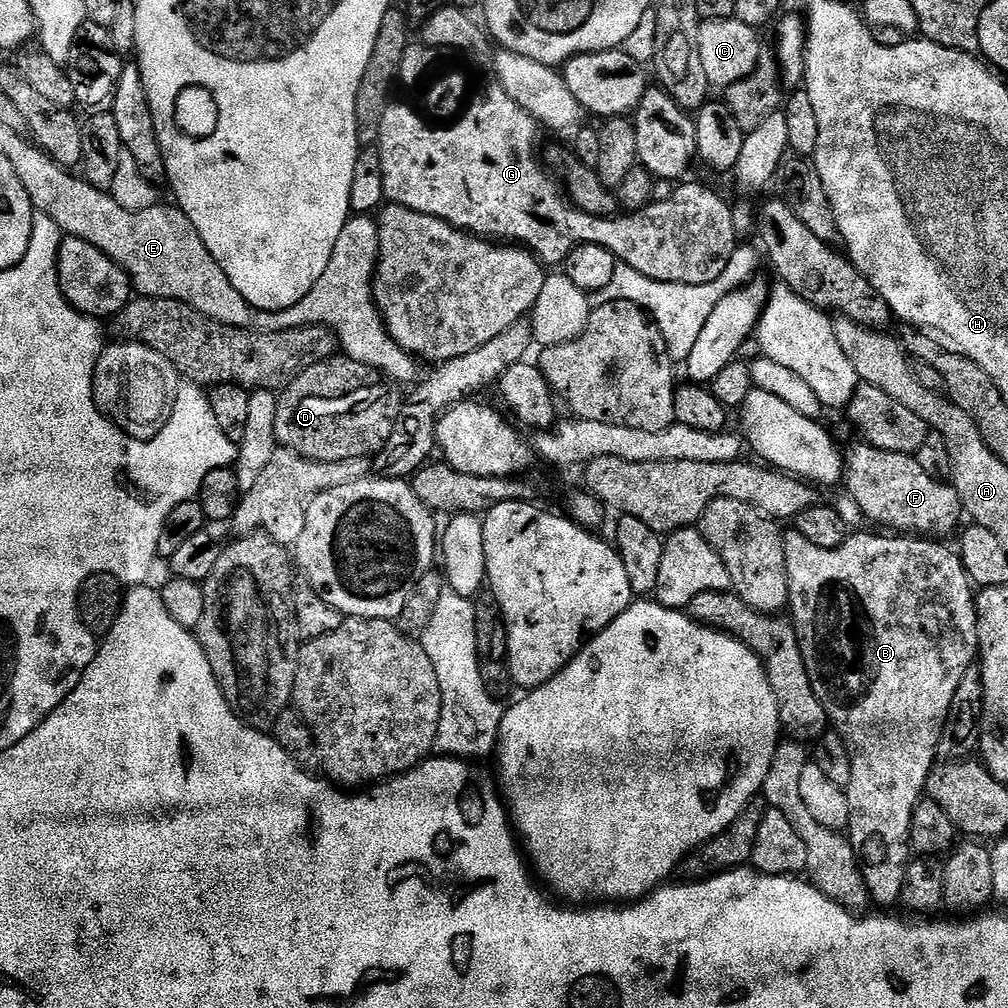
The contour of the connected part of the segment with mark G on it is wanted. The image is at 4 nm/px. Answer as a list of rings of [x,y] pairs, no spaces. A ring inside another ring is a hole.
[[[422,42],[413,43],[398,77],[399,87],[408,91],[408,104],[389,103],[382,114],[378,151],[385,201],[418,210],[418,214],[430,214],[485,240],[523,246],[545,266],[563,265],[570,250],[593,244],[606,246],[619,263],[660,284],[702,286],[714,282],[714,278],[722,278],[722,270],[730,266],[730,258],[738,246],[738,237],[732,217],[733,205],[727,204],[714,189],[704,184],[681,183],[674,188],[672,198],[629,212],[628,220],[586,214],[572,207],[561,185],[542,164],[540,169],[536,161],[538,125],[535,118],[522,110],[503,88],[488,89],[471,84],[462,73],[451,72],[440,56],[443,55],[437,49],[428,48]]]

